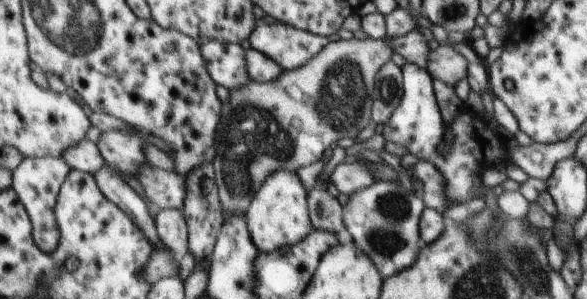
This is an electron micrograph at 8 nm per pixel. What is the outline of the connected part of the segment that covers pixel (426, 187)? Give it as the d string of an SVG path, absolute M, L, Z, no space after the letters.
M419 161L412 170L415 179L423 185L422 199L427 207L442 212L446 208L444 177L431 162Z

